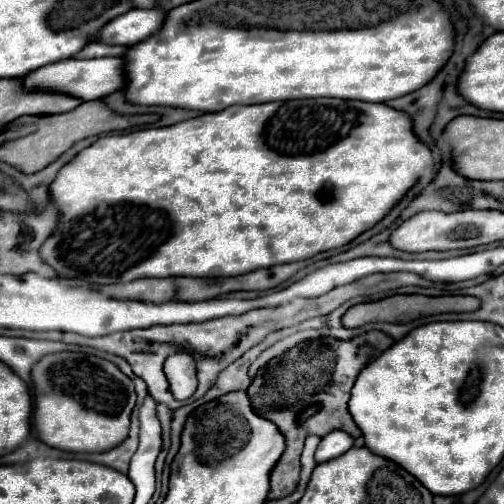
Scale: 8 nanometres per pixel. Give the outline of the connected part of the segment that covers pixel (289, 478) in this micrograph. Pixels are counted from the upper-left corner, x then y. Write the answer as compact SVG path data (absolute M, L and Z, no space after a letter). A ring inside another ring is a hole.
M366 331L348 341L320 337L320 339L298 343L296 347L274 357L262 369L258 369L256 377L248 387L252 407L258 415L274 421L282 431L282 435L286 437L286 451L282 453L280 461L270 473L270 491L268 491L270 501L286 497L296 489L300 479L300 453L308 435L326 435L334 429L342 429L352 437L362 435L348 411L350 389L360 369L366 367L370 361L374 361L392 343L394 339L382 331ZM316 401L324 409L308 417L304 423L300 423L298 421L300 411L308 407L308 403L316 403Z

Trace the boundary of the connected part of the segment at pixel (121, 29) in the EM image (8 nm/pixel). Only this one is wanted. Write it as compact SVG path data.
M132 9L122 17L114 17L114 21L102 29L98 41L106 41L106 45L136 45L162 27L164 15L160 9Z

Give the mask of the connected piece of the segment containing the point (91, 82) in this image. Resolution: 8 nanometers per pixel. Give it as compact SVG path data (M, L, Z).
M104 57L104 59L90 59L90 61L58 61L54 65L44 65L42 69L34 69L26 75L26 89L58 89L60 93L70 93L80 101L94 101L106 97L124 85L122 73L124 61L120 57Z

